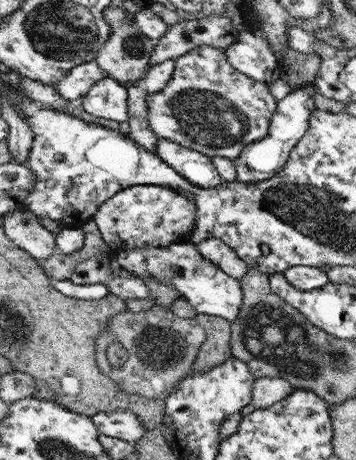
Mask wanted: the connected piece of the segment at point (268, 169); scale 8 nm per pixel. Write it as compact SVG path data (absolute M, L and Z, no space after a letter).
M315 86L298 87L278 102L278 109L271 119L270 132L267 137L256 141L254 145L246 146L239 158L234 160L237 173L236 181L248 184L267 181L283 170L291 157L292 150L310 129L311 115L316 110L314 106L314 93L316 92Z

